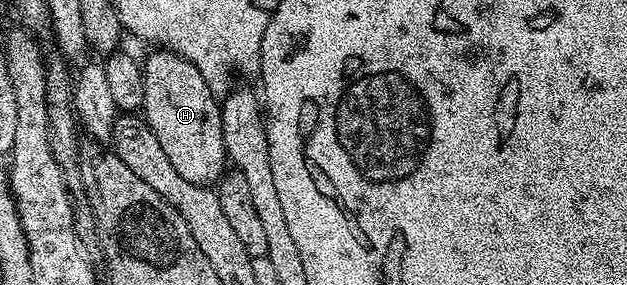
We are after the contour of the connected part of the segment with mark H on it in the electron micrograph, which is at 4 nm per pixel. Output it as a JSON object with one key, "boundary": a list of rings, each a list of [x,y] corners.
{"boundary":[[[164,48],[154,49],[153,52],[154,54],[143,62],[145,77],[143,80],[143,117],[145,122],[151,128],[151,132],[155,132],[155,140],[159,140],[159,145],[163,147],[167,160],[171,160],[175,172],[179,172],[183,180],[191,180],[191,184],[212,187],[221,181],[227,170],[221,102],[203,80],[199,69],[183,56]]]}

